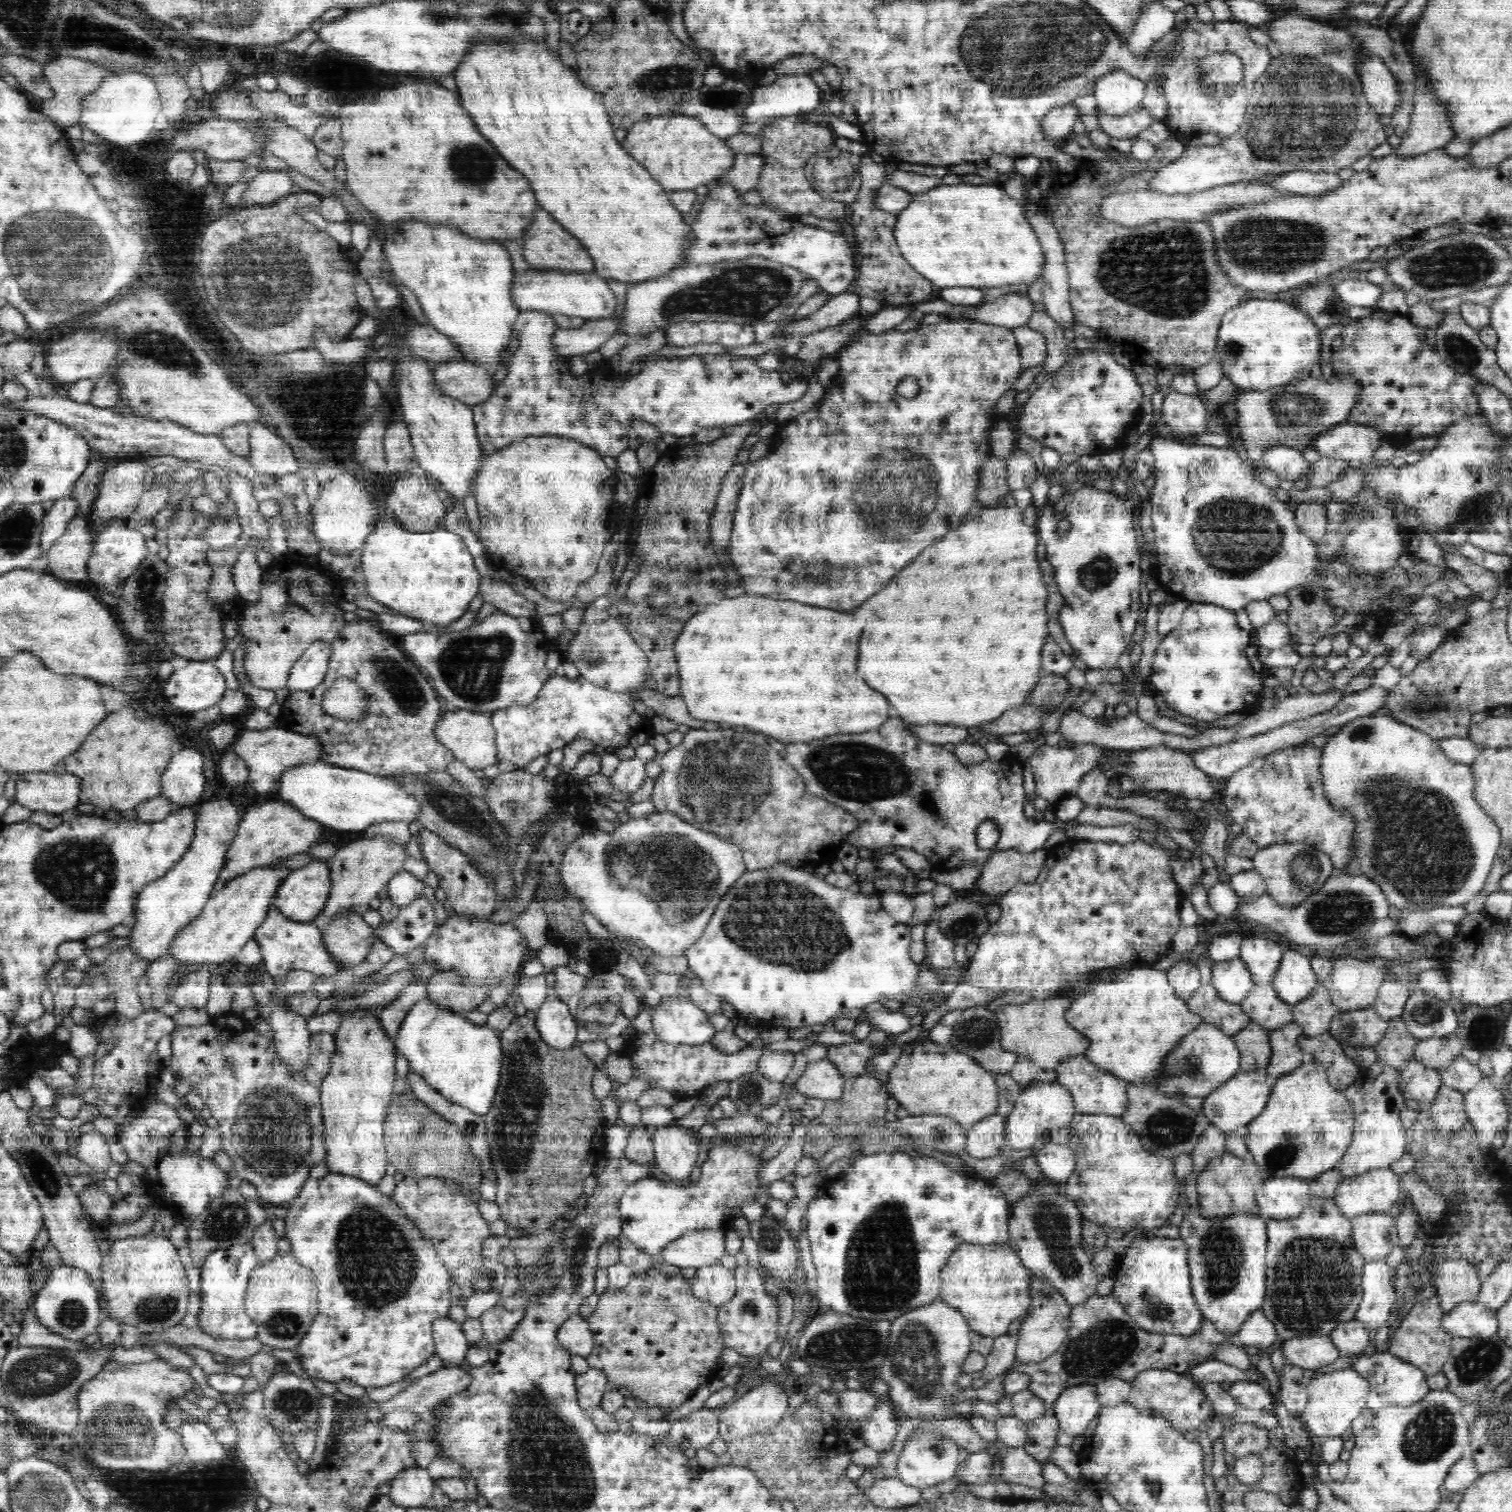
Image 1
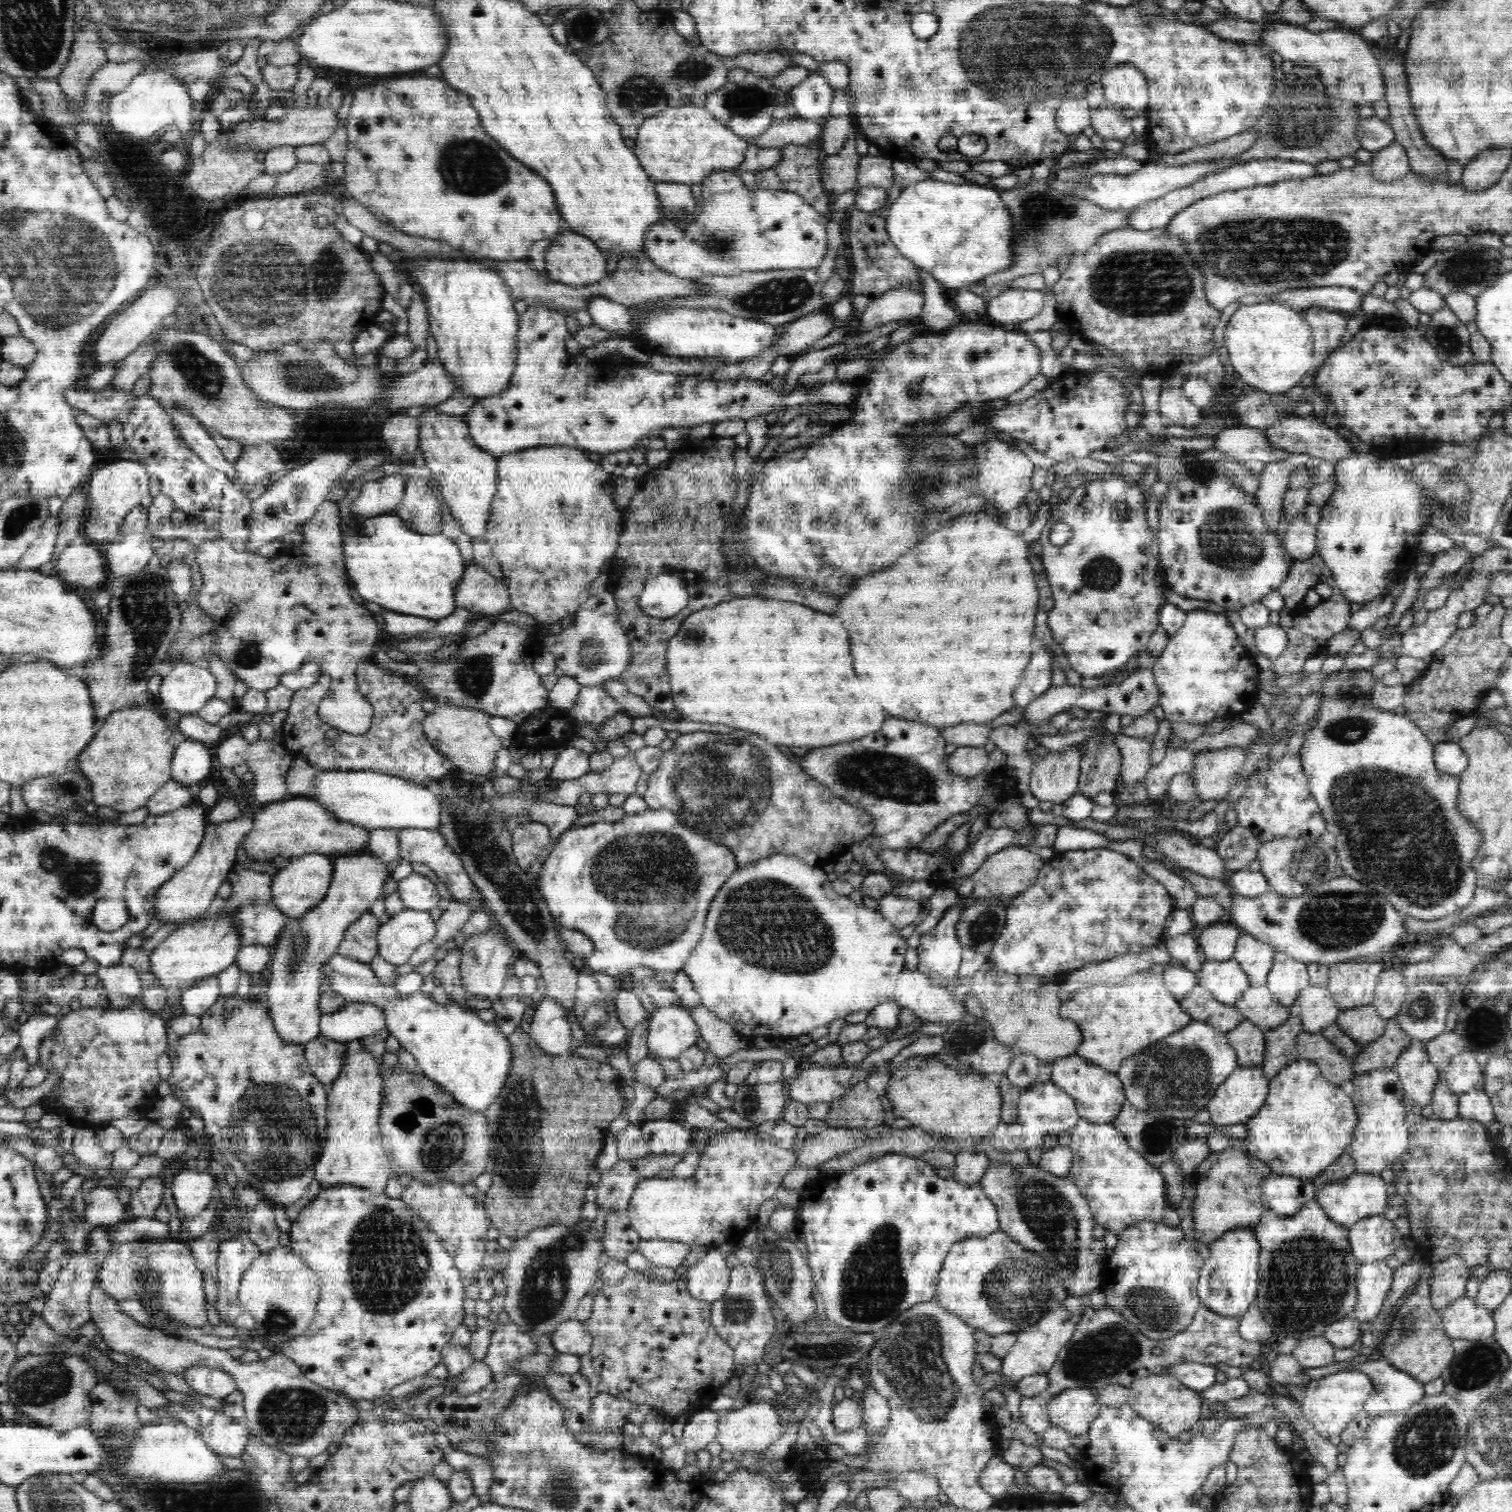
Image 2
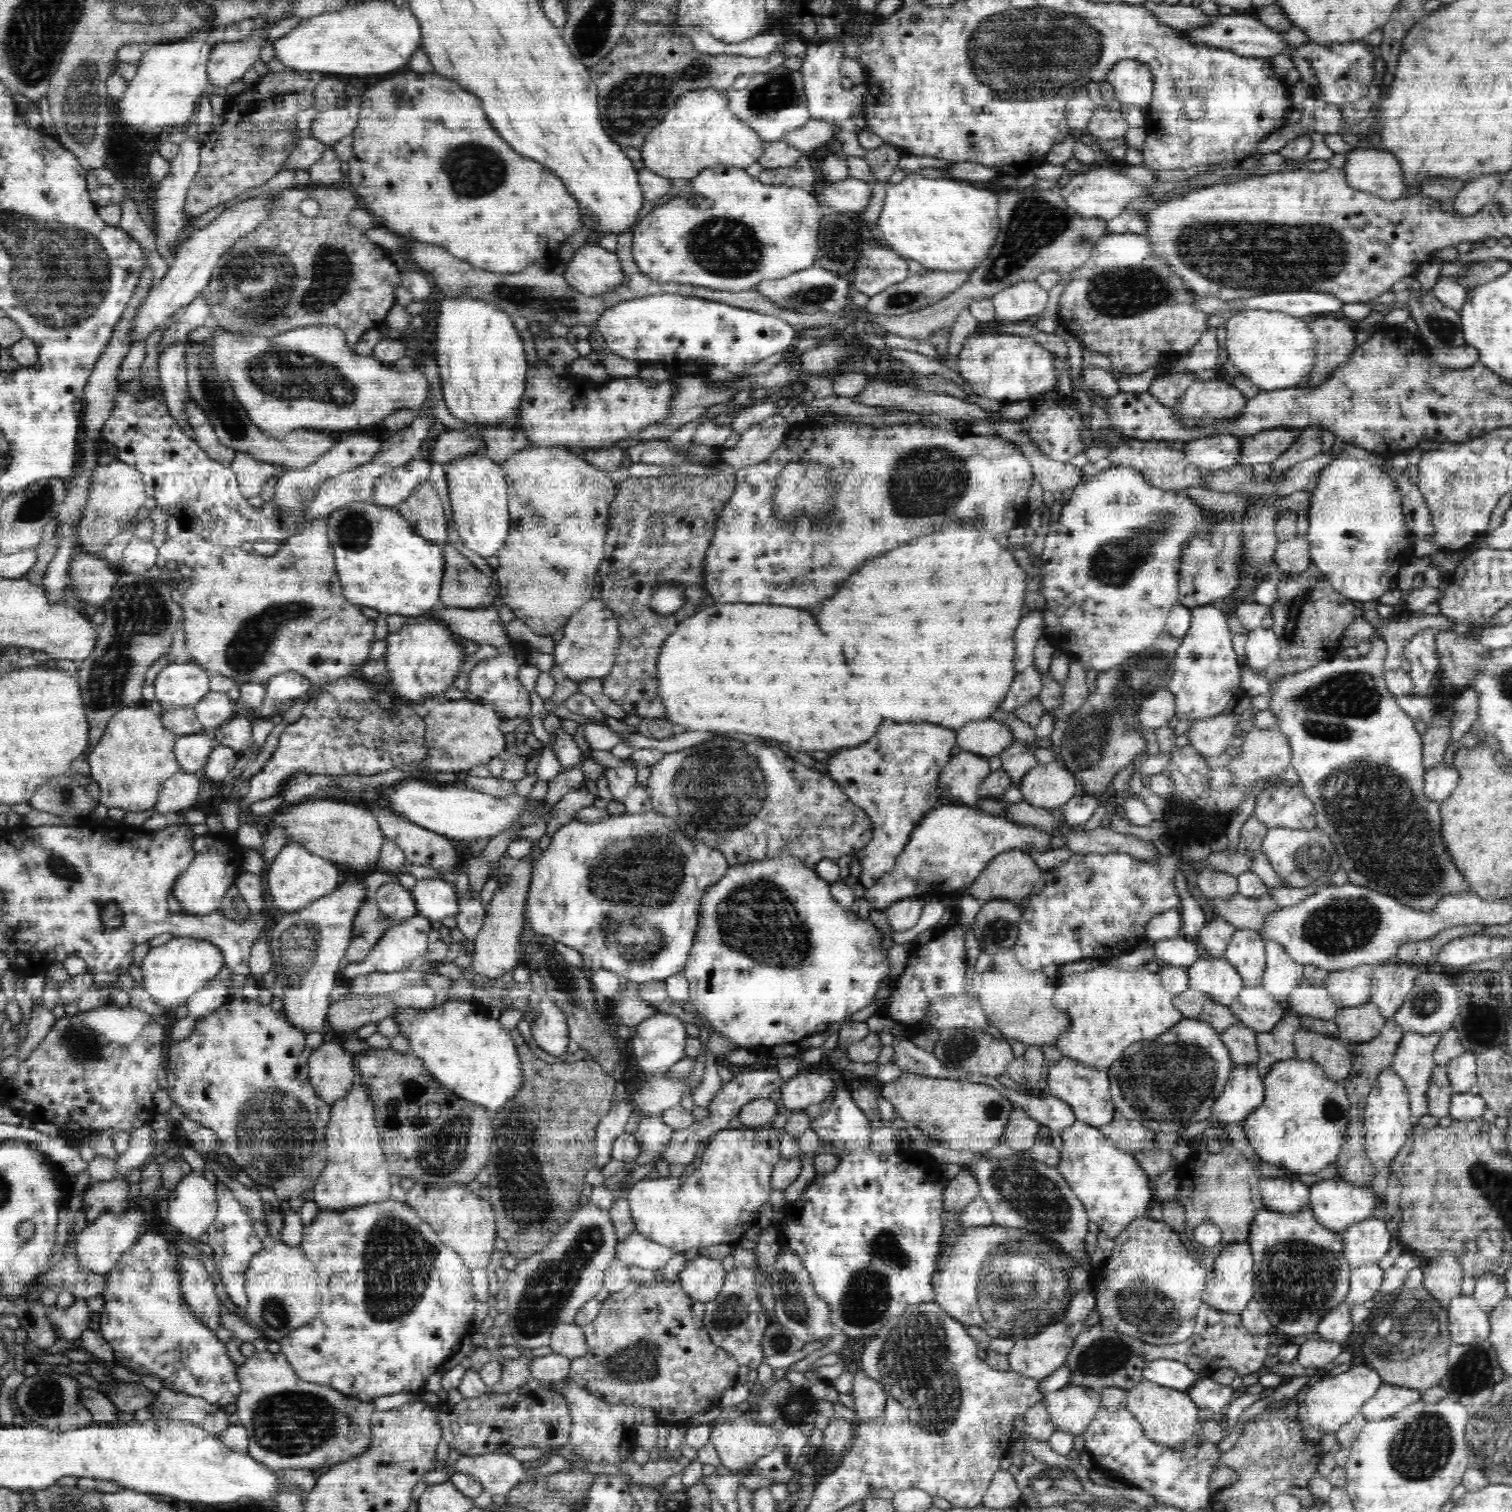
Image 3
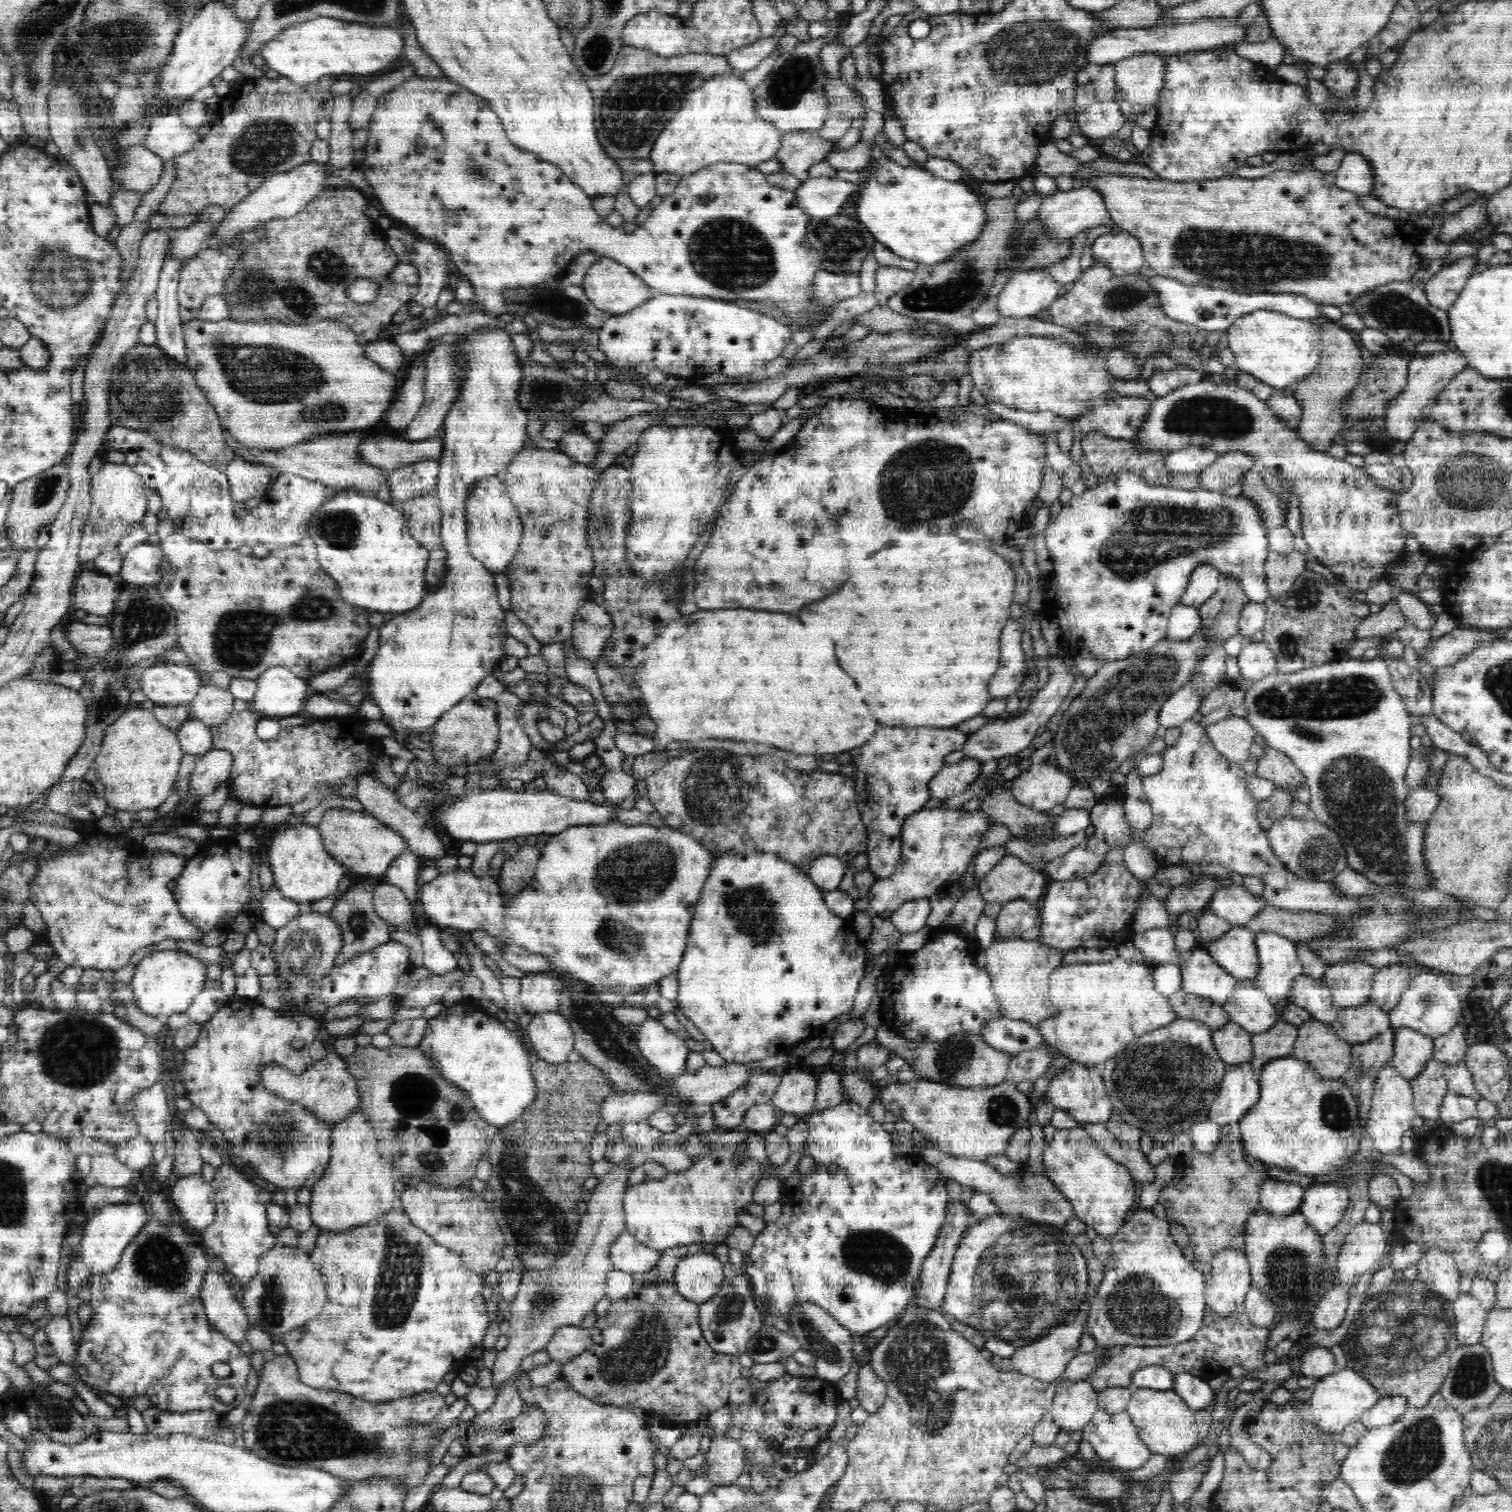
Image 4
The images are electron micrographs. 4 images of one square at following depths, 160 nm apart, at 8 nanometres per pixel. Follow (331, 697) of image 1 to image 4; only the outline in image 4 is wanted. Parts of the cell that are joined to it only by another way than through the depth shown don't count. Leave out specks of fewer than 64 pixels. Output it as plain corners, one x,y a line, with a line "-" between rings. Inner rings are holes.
178,532
161,540
159,546
167,565
157,591
176,614
177,644
203,675
222,671
233,679
255,680
270,667
286,666
309,682
322,672
352,663
371,631
370,612
344,602
339,584
321,567
309,537
262,559
242,556
238,550
212,551

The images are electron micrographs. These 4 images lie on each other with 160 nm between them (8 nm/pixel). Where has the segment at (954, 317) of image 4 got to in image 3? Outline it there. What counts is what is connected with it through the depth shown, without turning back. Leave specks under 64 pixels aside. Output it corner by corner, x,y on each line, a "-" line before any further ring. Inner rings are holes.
928,271
922,276
916,274
911,275
907,280
898,284
894,283
892,286
886,288
874,296
870,296
869,301
864,310
874,315
884,316
904,316
908,313
918,312
918,309
926,308
930,304
940,302
942,298
946,298
950,292
958,290
962,284
970,281
971,275
966,272
942,272
942,271

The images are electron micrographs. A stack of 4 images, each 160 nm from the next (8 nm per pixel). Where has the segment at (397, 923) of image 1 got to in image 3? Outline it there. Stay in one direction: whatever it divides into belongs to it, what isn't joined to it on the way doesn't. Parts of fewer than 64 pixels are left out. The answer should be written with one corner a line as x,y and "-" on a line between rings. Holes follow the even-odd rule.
415,913
410,918
404,918
401,925
394,925
385,930
384,936
370,949
370,953
361,962
345,962
339,976
351,981
374,972
391,972
410,969
415,958
422,958
426,952
429,932
432,928
432,921

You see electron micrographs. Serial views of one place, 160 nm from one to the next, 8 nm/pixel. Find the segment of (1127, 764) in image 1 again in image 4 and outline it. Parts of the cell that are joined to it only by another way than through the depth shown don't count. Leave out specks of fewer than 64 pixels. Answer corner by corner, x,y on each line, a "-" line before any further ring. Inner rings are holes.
1269,746
1265,752
1264,757
1256,760
1258,777
1275,782
1280,789
1296,790
1304,786
1306,777
1284,752

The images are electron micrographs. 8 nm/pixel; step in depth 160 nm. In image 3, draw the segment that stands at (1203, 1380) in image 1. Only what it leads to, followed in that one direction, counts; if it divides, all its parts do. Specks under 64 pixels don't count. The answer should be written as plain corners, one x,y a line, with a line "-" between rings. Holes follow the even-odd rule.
1158,1359
1149,1362
1143,1370
1143,1380
1155,1382
1164,1387
1186,1391
1197,1383
1198,1379
1206,1378
1205,1372
1194,1372
1184,1363
1177,1360

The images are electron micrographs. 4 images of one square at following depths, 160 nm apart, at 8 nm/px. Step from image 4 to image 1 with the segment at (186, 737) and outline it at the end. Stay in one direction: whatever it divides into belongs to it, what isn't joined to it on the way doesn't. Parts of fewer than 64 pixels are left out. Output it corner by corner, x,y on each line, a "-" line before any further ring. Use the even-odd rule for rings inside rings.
178,746
163,776
162,795
172,806
186,807
204,799
204,756
196,748

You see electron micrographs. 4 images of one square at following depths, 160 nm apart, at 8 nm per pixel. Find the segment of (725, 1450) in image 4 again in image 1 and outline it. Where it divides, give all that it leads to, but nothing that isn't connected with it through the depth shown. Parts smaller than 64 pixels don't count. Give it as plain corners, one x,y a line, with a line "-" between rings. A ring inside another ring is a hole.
766,1382
754,1390
750,1390
746,1396
742,1396
738,1402
732,1402
732,1406
725,1406
719,1412
719,1438
728,1444
738,1437
748,1437
770,1433
783,1416
786,1414
788,1396
782,1388
778,1388
774,1382

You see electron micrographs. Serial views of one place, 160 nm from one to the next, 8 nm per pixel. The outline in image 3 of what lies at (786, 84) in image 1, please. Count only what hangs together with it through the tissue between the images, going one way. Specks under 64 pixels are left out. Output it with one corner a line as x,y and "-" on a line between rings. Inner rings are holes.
822,43
807,45
806,58
801,67
802,85
806,93
806,105
811,117
826,119
836,124
842,120
852,119
856,112
862,113
864,91
862,88
846,89
842,86
841,65
846,54
838,43

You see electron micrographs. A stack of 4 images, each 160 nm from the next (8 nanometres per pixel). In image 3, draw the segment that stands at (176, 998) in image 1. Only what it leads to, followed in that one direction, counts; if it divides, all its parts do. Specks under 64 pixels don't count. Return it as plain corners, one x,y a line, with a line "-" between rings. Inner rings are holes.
216,978
188,1000
189,1014
197,1019
205,1017
226,1003
229,997
227,987

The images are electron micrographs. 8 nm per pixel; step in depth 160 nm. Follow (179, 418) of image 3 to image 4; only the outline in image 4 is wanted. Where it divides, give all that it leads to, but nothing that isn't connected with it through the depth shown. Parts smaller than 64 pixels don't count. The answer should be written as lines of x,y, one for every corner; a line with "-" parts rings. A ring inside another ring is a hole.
166,251
160,272
158,289
154,298
158,301
158,314
155,320
157,342
156,345
164,351
166,357
184,365
186,349
184,344
183,320
180,316
180,307
177,290
179,288
179,270
186,264
173,258

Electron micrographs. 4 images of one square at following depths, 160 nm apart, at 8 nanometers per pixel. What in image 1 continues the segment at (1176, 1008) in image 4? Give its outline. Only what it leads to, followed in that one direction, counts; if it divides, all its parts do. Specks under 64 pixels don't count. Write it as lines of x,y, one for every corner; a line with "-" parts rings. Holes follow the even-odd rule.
1211,985
1198,988
1187,1001
1190,1012
1202,1017
1203,1022
1217,1027
1228,1036
1237,1035
1251,1022
1240,1004
1230,1003
1216,996

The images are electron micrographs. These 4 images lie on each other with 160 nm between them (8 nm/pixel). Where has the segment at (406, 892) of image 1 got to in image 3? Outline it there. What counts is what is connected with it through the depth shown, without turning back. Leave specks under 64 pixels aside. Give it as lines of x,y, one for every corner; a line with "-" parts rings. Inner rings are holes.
420,879
411,890
417,913
430,921
458,914
458,889
443,879

